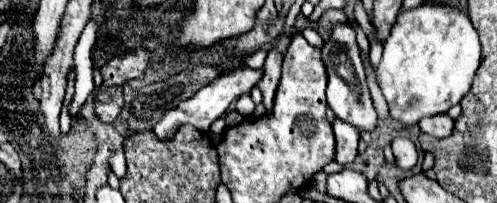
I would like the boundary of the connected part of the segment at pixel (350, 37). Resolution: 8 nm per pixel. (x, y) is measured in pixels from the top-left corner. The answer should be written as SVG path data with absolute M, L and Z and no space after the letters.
M334 23L330 27L330 37L322 45L322 61L328 73L328 107L336 113L338 119L352 123L358 129L372 131L376 127L376 111L364 75L360 49L356 43L356 31L350 23Z

